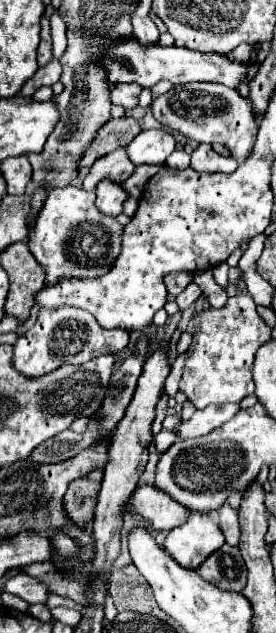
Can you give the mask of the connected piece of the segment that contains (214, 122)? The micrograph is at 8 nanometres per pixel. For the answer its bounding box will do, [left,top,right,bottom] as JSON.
[151,85,257,163]

